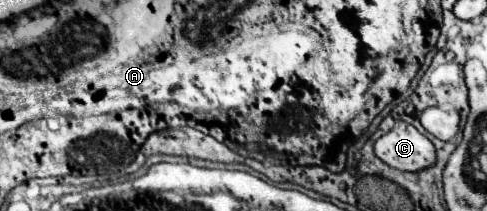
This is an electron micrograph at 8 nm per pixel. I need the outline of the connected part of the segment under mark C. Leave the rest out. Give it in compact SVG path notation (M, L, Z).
M399 121L375 141L375 155L401 171L421 171L435 163L433 143L407 121Z

